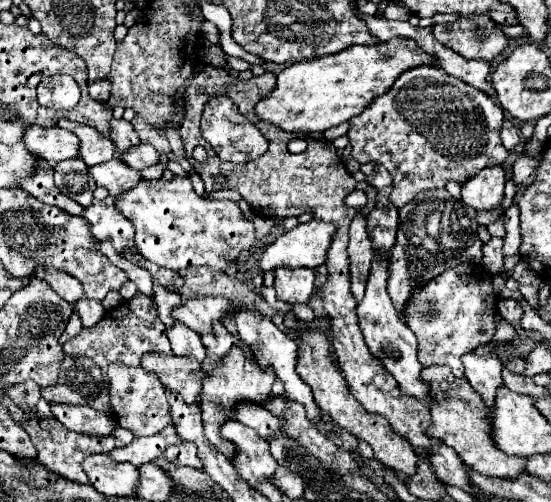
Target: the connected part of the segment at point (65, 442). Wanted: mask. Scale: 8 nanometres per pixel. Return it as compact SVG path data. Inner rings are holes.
M32 410L32 418L22 424L22 428L30 434L34 446L36 446L36 452L38 452L38 460L50 468L52 472L68 478L68 480L74 480L74 482L80 482L80 484L88 484L88 476L82 468L82 462L90 456L90 454L98 454L102 452L100 446L102 446L102 440L96 440L96 438L90 438L86 434L80 434L80 432L72 432L68 428L64 428L56 418L44 418L40 414L36 414ZM90 444L92 444L92 450L90 450Z

